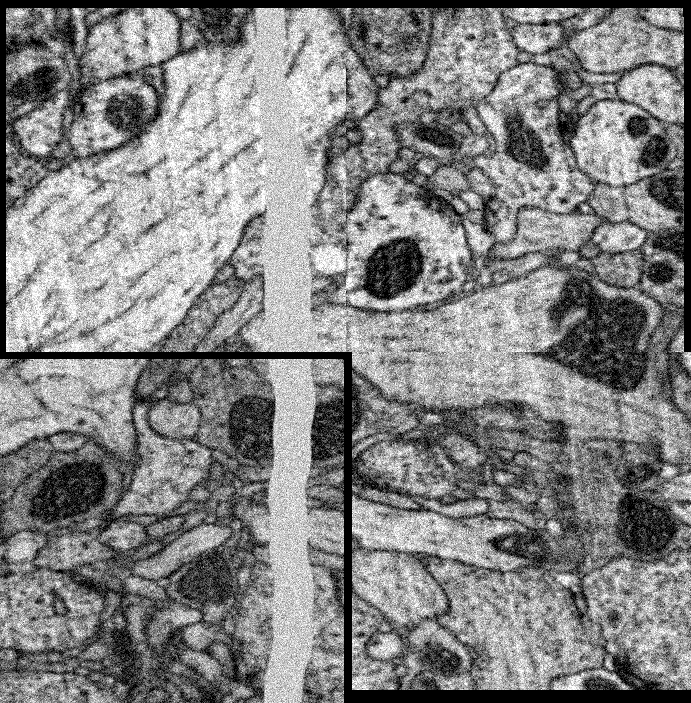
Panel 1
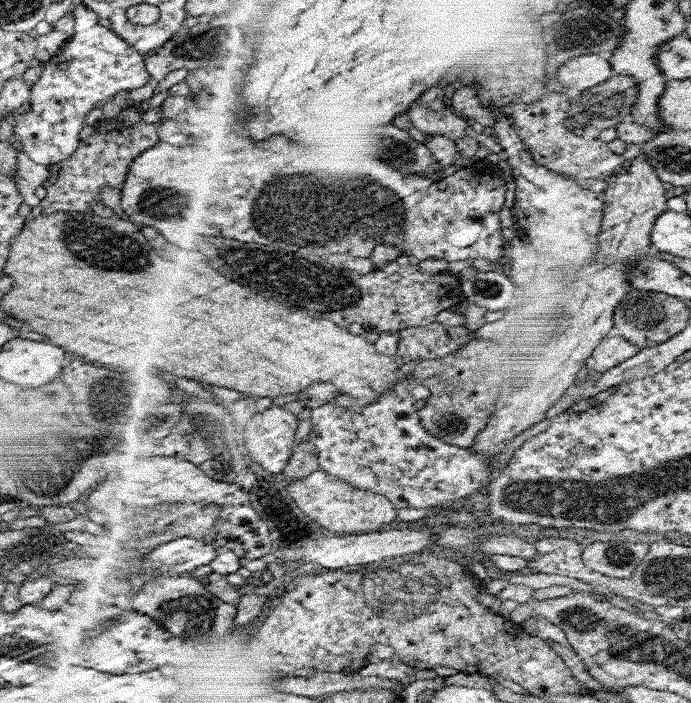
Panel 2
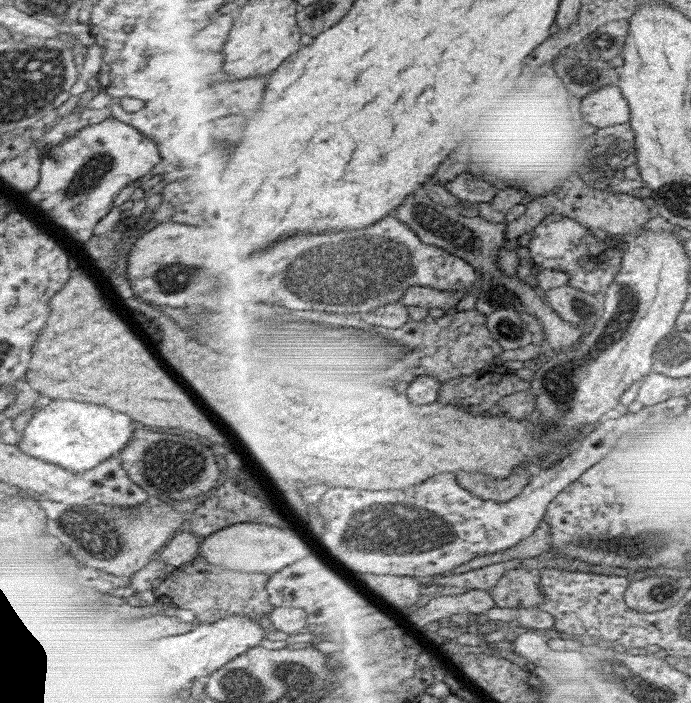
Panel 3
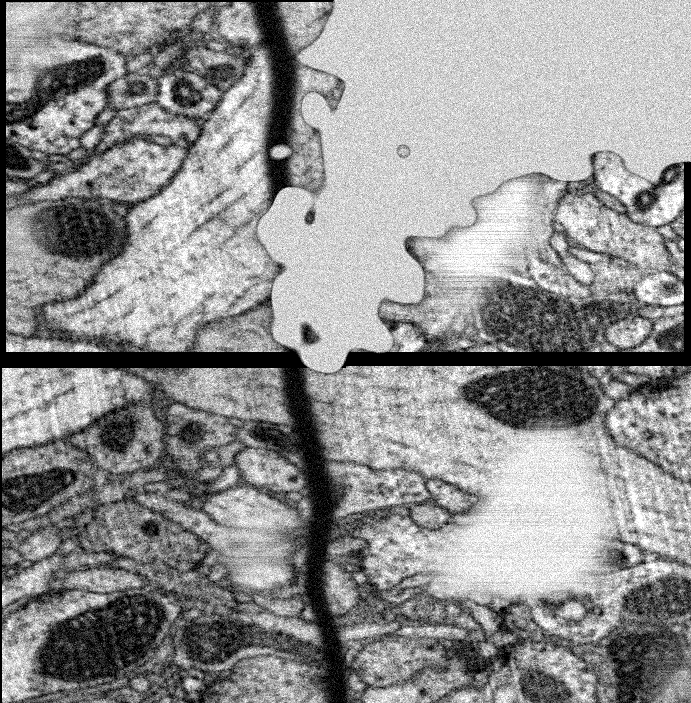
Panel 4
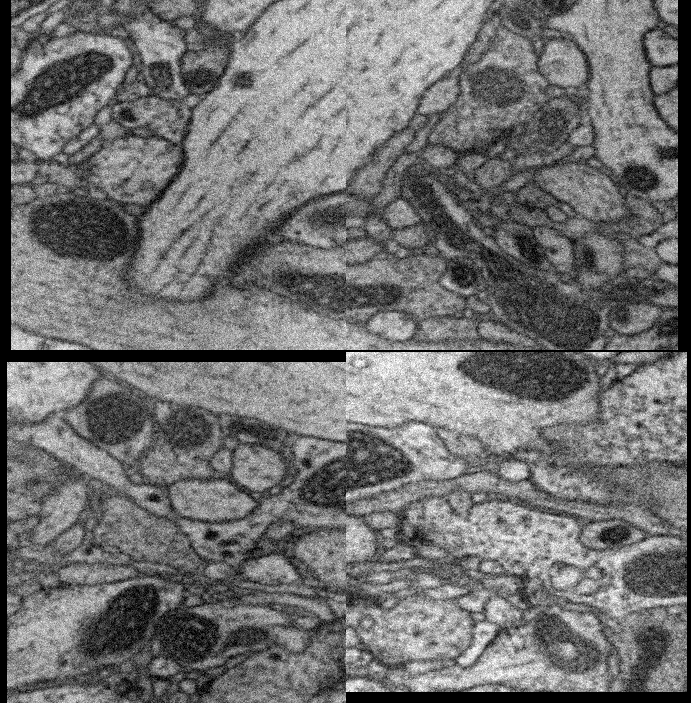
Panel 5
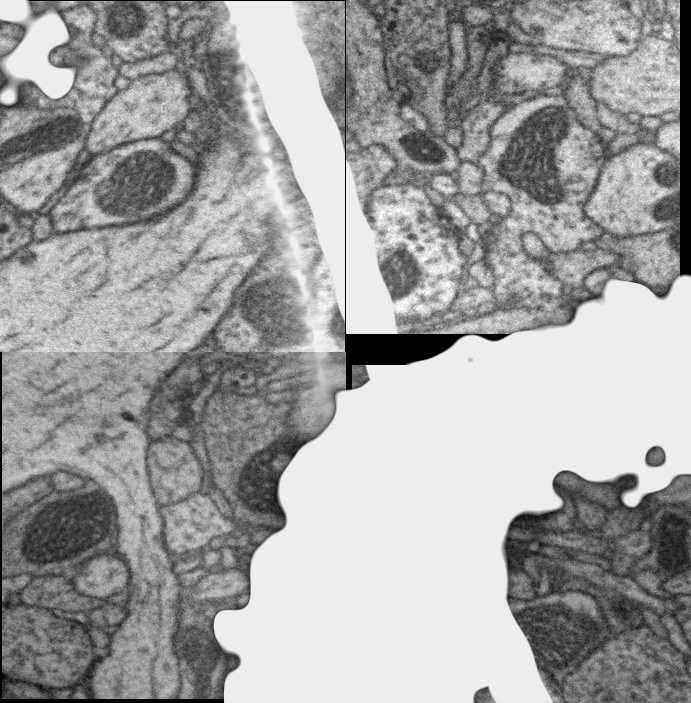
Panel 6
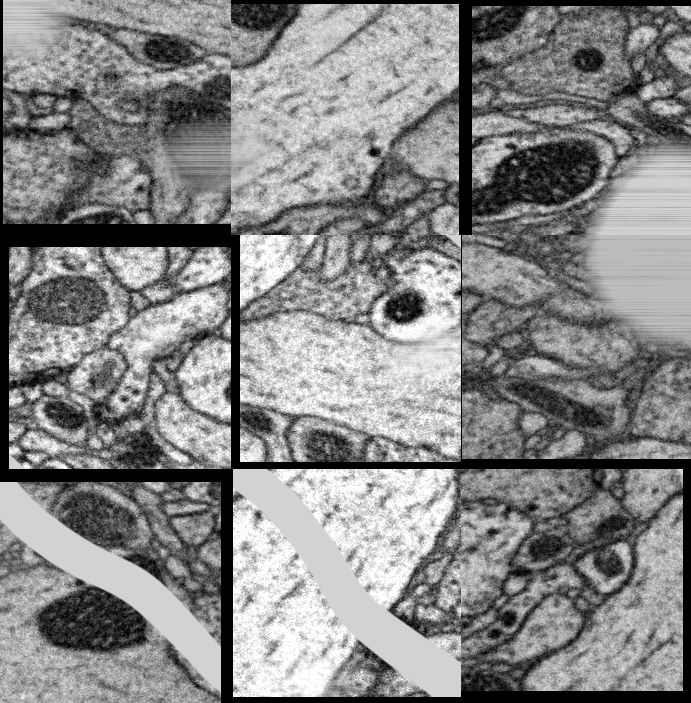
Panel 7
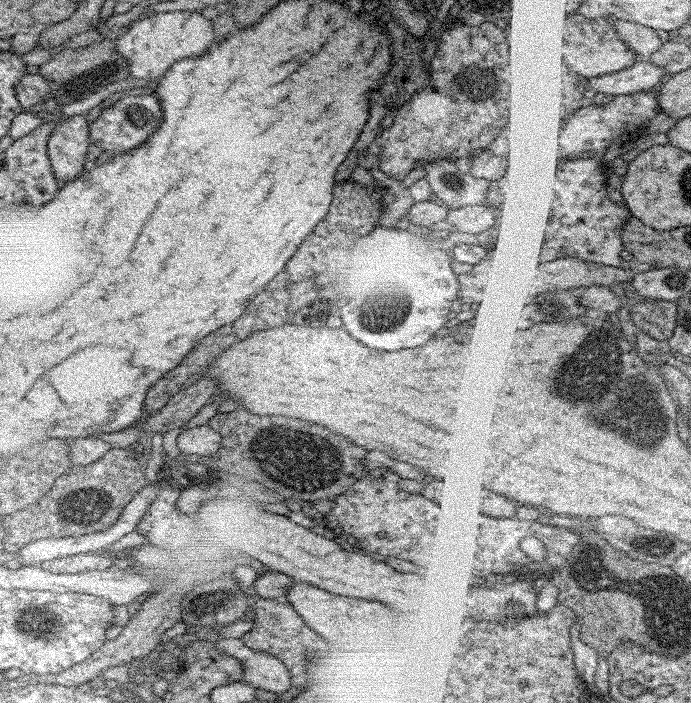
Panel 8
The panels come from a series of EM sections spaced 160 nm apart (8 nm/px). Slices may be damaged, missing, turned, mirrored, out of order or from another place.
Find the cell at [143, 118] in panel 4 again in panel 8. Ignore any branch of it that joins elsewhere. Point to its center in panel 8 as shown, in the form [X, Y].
[22, 177]

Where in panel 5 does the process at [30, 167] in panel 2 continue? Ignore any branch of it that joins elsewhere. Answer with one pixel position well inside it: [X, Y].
[24, 170]

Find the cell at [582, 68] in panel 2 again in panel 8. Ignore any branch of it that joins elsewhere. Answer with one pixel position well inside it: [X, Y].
[590, 48]

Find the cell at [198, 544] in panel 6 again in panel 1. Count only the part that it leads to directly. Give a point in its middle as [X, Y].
[166, 471]

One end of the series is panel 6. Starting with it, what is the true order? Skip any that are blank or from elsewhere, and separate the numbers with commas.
6, 1, 8, 7, 4, 5, 3, 2

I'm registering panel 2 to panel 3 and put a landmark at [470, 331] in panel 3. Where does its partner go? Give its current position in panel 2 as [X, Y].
[442, 277]

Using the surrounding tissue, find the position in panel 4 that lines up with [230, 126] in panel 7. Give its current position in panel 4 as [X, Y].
[673, 631]

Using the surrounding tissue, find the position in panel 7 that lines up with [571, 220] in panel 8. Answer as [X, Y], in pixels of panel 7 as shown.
[120, 429]

